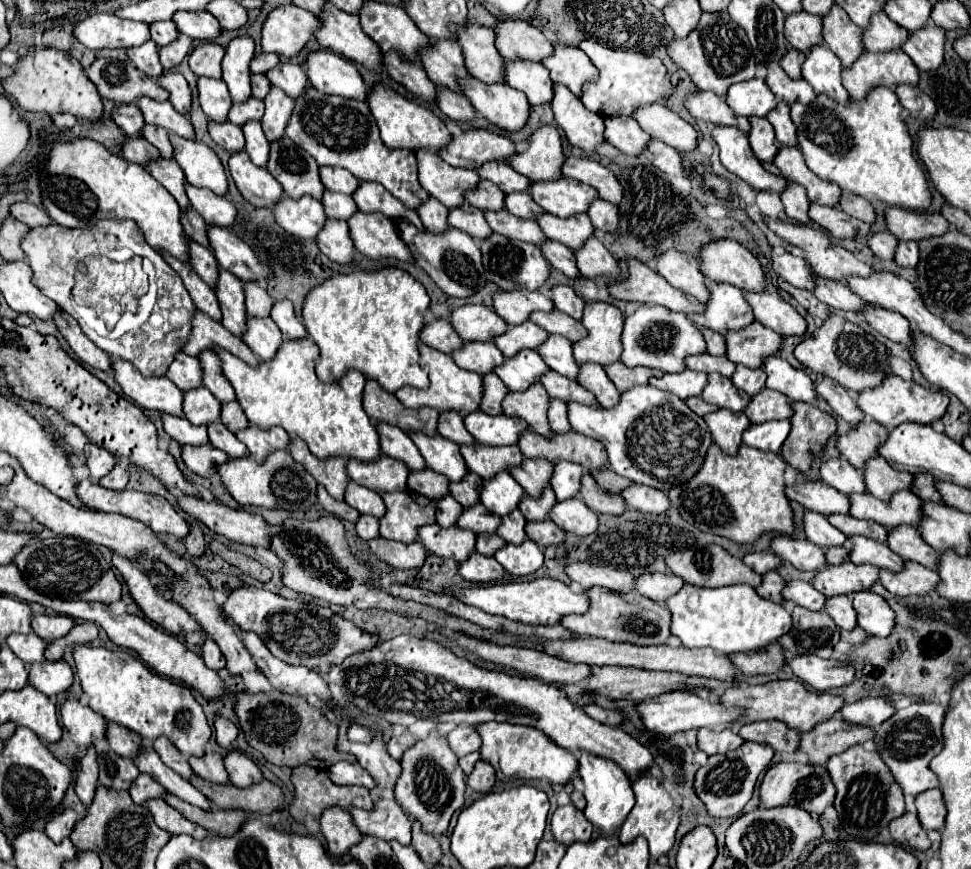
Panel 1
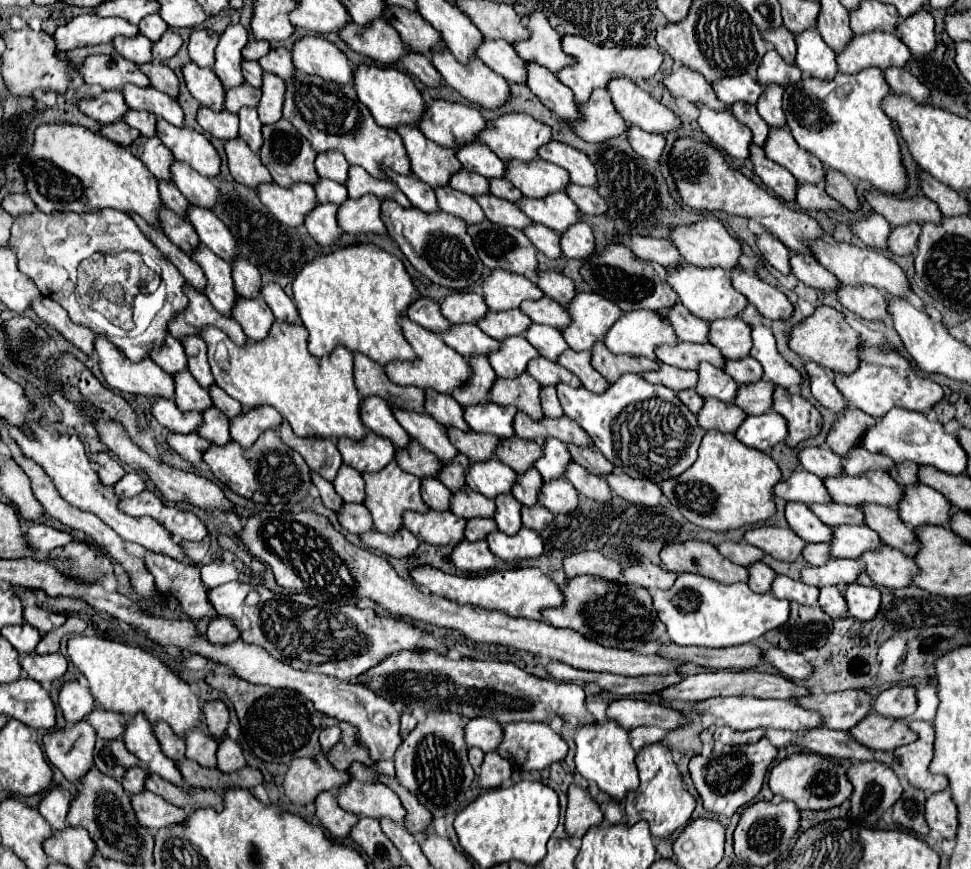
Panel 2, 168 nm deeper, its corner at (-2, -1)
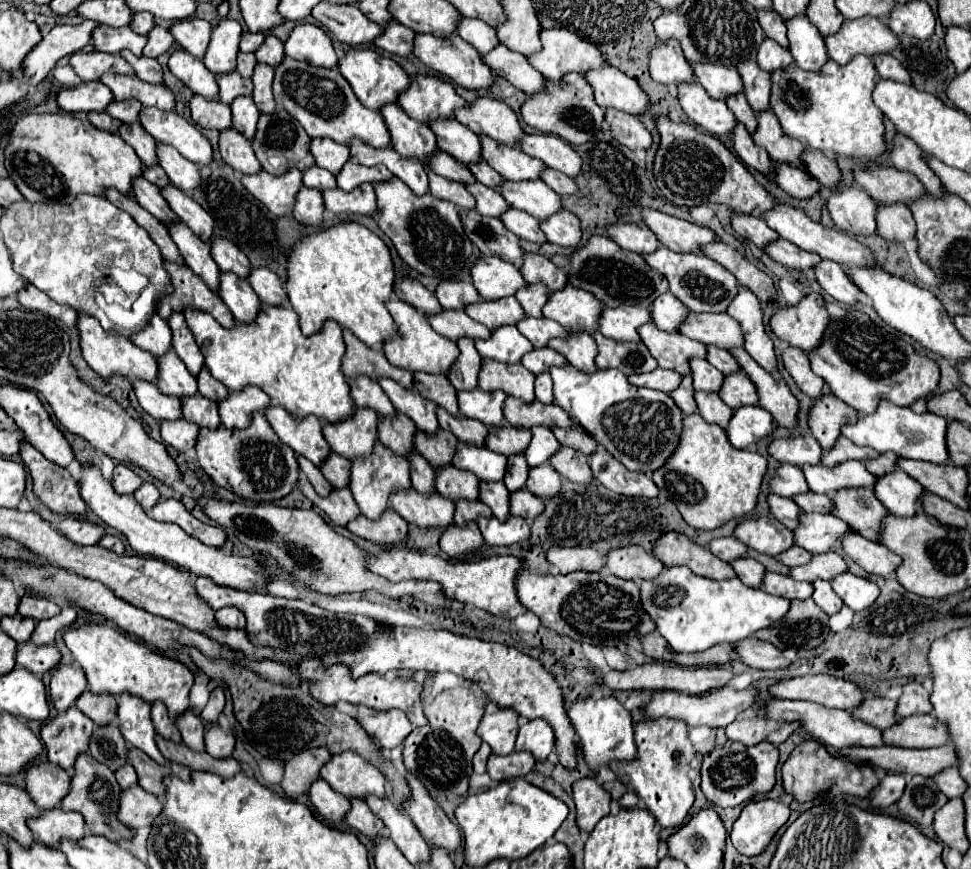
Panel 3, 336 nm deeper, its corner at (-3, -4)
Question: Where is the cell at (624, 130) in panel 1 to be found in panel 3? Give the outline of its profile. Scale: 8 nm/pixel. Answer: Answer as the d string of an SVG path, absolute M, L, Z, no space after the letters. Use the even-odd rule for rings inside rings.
M578 73L564 75L560 83L552 83L548 79L540 93L528 95L528 99L520 107L520 113L530 127L542 133L554 133L572 145L588 143L588 139L592 139L592 133L596 133L604 121L604 109L596 105L596 101L592 99L592 89Z

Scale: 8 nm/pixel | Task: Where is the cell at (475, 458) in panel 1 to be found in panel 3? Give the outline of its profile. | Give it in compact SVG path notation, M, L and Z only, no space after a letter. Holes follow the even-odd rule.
M442 407L436 409L436 415L438 415L438 423L444 431L452 431L460 441L484 445L486 425L480 423L478 419L470 419L470 417L464 417L464 415L450 415Z

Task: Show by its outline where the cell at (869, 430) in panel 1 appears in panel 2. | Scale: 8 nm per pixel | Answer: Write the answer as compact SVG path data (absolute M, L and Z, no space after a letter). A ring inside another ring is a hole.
M847 406L847 408L839 414L835 426L831 428L831 432L829 432L829 436L827 436L829 448L831 448L835 454L839 454L841 458L845 458L855 446L859 446L863 434L865 434L875 422L877 422L877 420L875 420L873 416L861 412L861 410L853 408L853 406Z

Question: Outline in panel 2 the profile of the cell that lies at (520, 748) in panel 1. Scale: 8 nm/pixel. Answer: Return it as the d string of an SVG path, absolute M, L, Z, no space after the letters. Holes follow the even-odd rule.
M513 722L503 724L499 754L523 770L545 770L567 756L565 740L547 724Z

